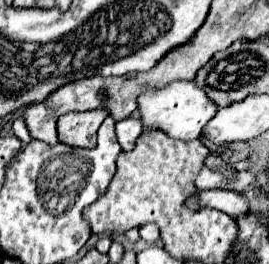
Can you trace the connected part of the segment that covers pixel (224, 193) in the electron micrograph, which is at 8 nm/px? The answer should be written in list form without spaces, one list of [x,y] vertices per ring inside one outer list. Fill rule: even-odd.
[[[198,190],[198,194],[190,198],[190,210],[198,210],[198,206],[222,210],[232,218],[244,216],[248,212],[248,200],[230,190]]]

